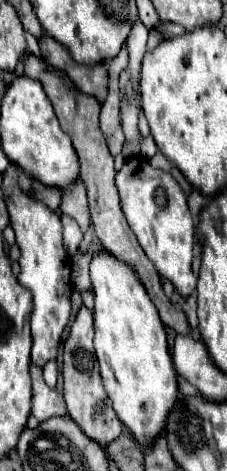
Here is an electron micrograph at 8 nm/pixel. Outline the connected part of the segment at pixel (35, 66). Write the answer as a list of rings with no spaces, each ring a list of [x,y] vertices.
[[[26,52],[26,60],[24,60],[24,74],[38,80],[42,86],[44,86],[44,92],[46,96],[50,98],[54,110],[56,110],[56,116],[60,120],[60,126],[64,128],[64,132],[72,138],[72,144],[76,148],[76,154],[78,154],[78,160],[80,160],[80,176],[88,188],[88,200],[90,200],[90,212],[92,212],[92,224],[96,228],[96,236],[100,240],[100,244],[112,252],[118,260],[130,264],[136,268],[138,272],[138,278],[142,280],[144,288],[148,290],[162,322],[176,330],[178,334],[184,334],[184,336],[192,336],[194,340],[202,340],[200,338],[200,332],[194,330],[190,324],[188,324],[188,318],[184,314],[182,308],[174,306],[170,302],[170,298],[166,298],[164,290],[162,290],[162,282],[160,282],[160,276],[156,272],[156,268],[150,264],[150,260],[144,256],[142,248],[138,246],[136,238],[132,236],[126,220],[124,220],[124,214],[120,210],[120,204],[118,204],[118,190],[114,186],[114,176],[116,176],[116,170],[114,170],[114,158],[108,150],[108,144],[106,144],[106,138],[104,134],[100,132],[100,126],[98,126],[98,118],[100,118],[100,108],[102,108],[102,102],[96,100],[94,96],[86,96],[82,92],[78,92],[74,88],[74,84],[68,80],[66,72],[60,72],[56,68],[52,68],[48,62],[36,58],[34,54]]]

